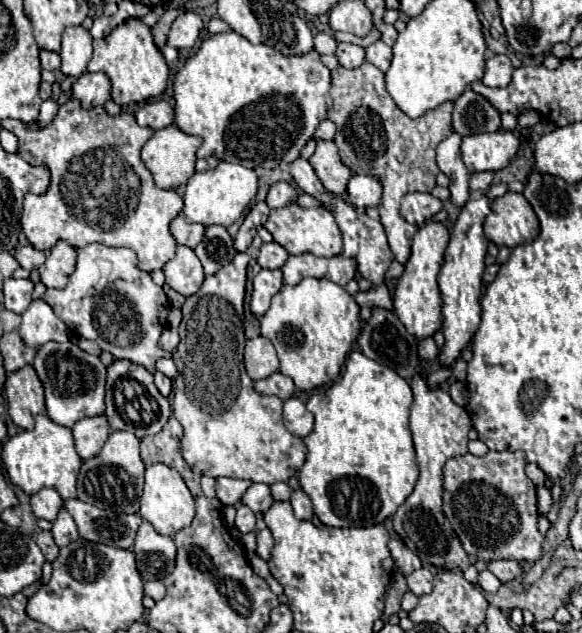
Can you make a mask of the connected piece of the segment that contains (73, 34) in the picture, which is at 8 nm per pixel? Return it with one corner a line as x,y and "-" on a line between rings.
69,26
63,32
61,48
61,72
65,76
79,78
87,72
87,64
93,52
93,38
83,26

